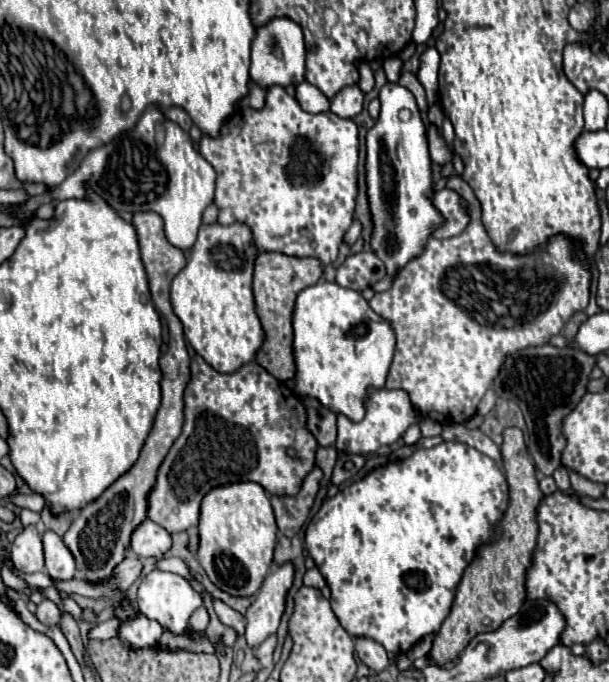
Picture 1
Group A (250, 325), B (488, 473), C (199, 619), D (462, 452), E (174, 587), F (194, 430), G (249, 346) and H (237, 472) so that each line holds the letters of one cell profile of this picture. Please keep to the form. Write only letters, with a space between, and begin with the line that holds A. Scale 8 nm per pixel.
A G
B D
C
E
F H

